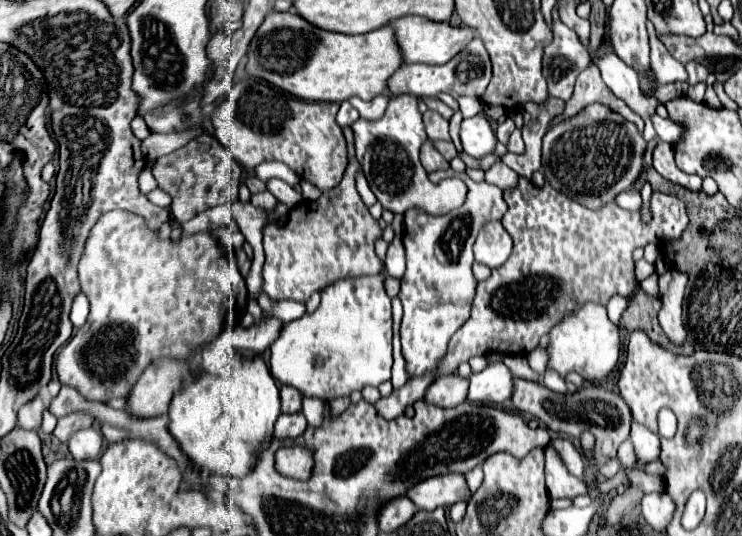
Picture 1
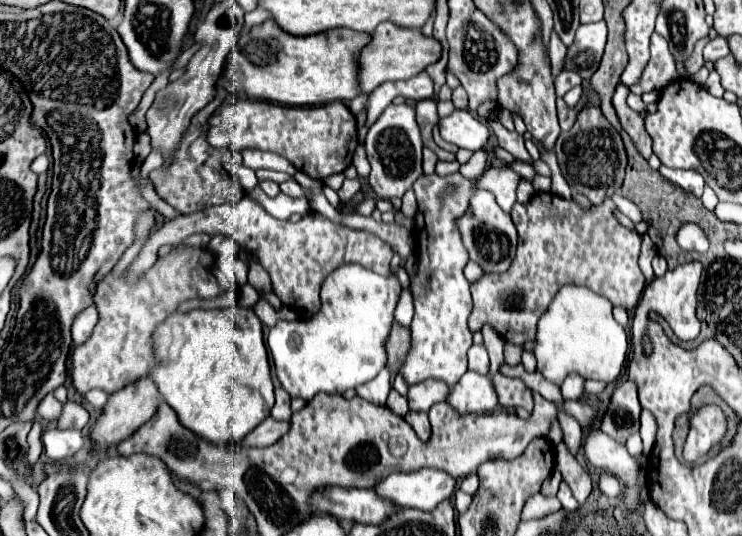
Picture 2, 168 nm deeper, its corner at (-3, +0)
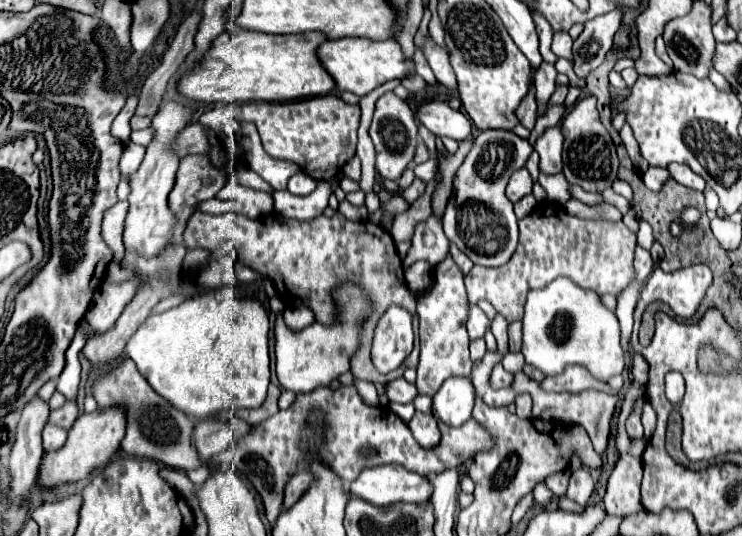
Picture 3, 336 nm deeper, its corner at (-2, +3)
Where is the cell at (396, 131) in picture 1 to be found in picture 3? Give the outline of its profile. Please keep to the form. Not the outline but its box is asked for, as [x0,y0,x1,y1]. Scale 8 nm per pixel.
[370,91,418,181]

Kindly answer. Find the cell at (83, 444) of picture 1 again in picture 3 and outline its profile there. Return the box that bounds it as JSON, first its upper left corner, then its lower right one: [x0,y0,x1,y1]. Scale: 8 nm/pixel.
[42,425,68,451]

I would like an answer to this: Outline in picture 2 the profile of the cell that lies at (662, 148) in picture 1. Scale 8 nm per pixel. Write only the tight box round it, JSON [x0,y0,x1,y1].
[661,166,703,196]

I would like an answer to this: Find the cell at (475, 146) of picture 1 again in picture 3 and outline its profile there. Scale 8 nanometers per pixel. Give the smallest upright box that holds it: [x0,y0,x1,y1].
[418,101,472,141]

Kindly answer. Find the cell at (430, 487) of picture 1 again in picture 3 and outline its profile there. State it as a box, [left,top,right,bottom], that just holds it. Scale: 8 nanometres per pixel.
[350,465,432,507]

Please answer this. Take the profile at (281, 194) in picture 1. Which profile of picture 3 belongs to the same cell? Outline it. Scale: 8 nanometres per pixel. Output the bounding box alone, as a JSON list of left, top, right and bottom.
[288,173,316,195]

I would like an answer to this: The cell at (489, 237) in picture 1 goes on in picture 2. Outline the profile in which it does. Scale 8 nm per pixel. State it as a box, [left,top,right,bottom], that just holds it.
[457,188,517,272]

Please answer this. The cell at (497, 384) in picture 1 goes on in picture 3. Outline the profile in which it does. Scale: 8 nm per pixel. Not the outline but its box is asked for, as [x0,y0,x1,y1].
[432,377,476,427]

